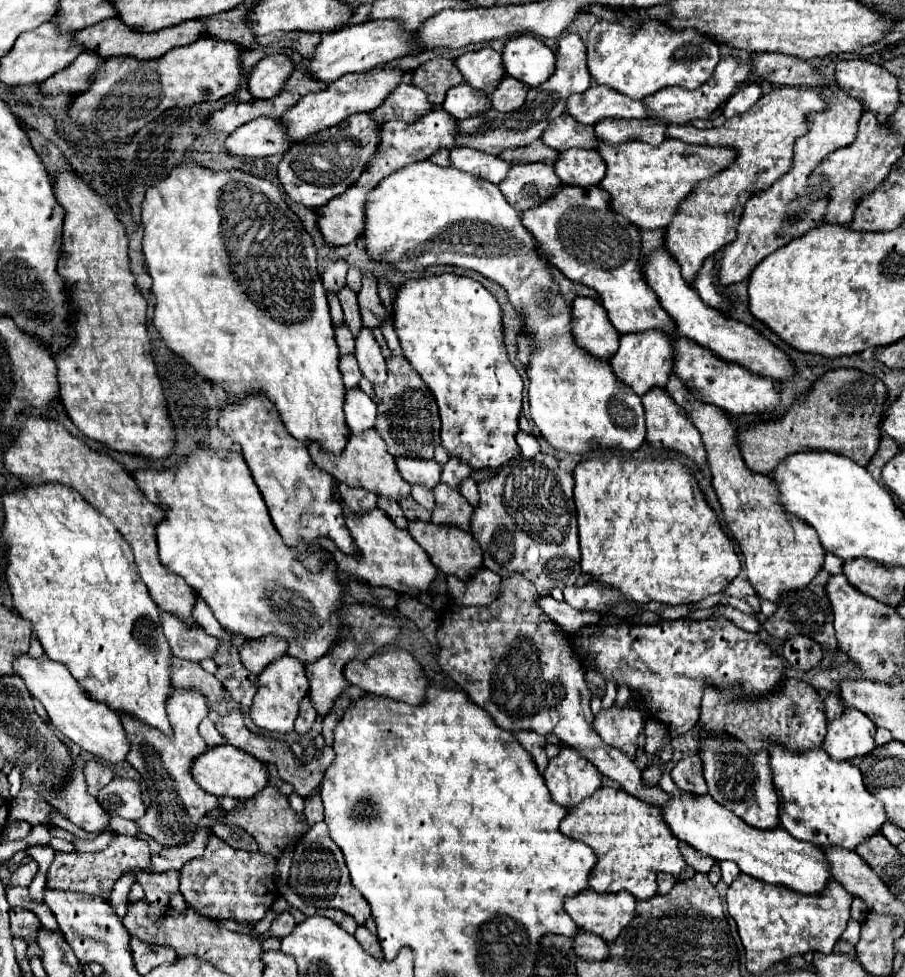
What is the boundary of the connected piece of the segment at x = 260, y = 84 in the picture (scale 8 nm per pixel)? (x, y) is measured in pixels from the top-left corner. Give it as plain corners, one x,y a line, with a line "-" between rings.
286,54
266,56
252,68
248,76
248,92
252,94
252,98
258,98
258,100
272,98
282,90
292,70
294,70
294,64

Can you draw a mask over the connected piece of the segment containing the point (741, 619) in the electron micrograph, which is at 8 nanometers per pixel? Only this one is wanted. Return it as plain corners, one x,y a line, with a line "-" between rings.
719,606
714,615
724,616
732,620
738,627
748,632
757,632
760,629
760,623
754,615
745,614
732,606

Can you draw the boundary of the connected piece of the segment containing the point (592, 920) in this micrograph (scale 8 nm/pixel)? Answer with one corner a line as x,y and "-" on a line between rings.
586,890
568,898
564,908
582,930
598,934
606,942
614,942
620,930
636,916
636,898
628,892
598,894

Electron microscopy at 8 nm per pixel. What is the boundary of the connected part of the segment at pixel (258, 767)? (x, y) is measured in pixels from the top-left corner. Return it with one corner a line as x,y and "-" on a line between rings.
230,744
210,748
200,758
196,758
194,764
192,764
192,776
200,784
200,788
206,790
208,794
230,796
230,798
236,798
236,800
248,800
248,798
256,796
270,782
268,766
264,762
256,760
254,756
246,754
244,750
234,748

